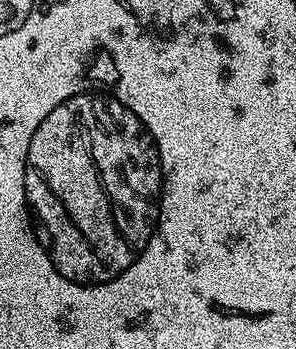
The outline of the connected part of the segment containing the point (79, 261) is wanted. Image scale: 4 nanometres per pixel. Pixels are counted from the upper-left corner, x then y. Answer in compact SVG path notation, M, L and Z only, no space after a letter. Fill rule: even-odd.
M28 142L28 155L22 160L22 212L26 212L26 228L30 228L30 236L34 236L34 244L42 248L42 256L50 260L50 268L54 268L54 276L58 280L66 280L66 284L74 284L74 288L106 288L106 284L114 284L118 280L118 272L102 260L102 252L94 248L94 240L82 232L82 224L72 219L72 214L64 210L64 202L56 198L56 190L36 170L36 142Z

